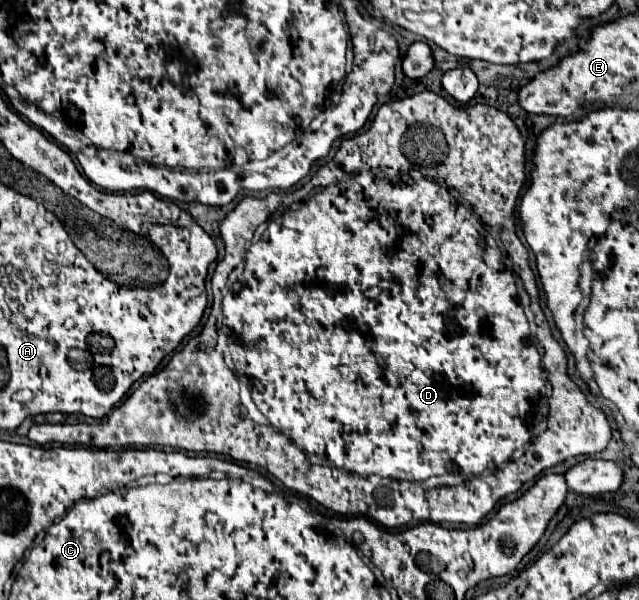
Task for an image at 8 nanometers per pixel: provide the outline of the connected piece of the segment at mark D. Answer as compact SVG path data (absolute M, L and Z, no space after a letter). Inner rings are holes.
M424 90L424 91L423 91L423 92L419 92L419 94L413 94L413 96L407 96L407 97L406 97L406 98L401 98L401 99L398 99L398 100L397 100L397 99L394 99L394 100L391 100L391 101L390 101L390 102L387 102L387 104L383 104L383 106L381 106L381 108L379 108L379 112L377 112L377 116L375 116L375 120L373 120L373 124L371 124L371 128L369 128L369 130L365 130L365 132L363 132L363 134L357 134L357 136L353 136L353 138L345 138L345 140L343 140L343 142L341 142L341 148L339 148L339 152L337 152L337 154L335 154L335 158L333 158L333 160L331 160L331 162L327 162L327 164L325 164L325 166L323 166L323 168L321 168L321 170L319 170L319 172L317 172L317 174L315 174L315 178L319 178L319 180L321 180L321 182L333 182L333 184L327 184L327 186L313 186L313 190L305 190L305 192L309 192L309 194L301 194L301 198L299 198L299 200L295 200L295 202L291 202L291 204L289 204L289 206L287 206L287 208L281 208L281 210L279 210L279 212L275 212L275 208L277 208L277 196L275 196L275 194L271 194L271 196L267 196L267 198L253 198L253 196L245 196L245 198L243 198L243 200L241 200L241 202L239 202L239 204L237 204L237 206L235 206L235 208L233 208L233 210L231 210L231 212L229 212L229 214L227 214L227 216L225 216L225 220L223 220L223 222L221 222L221 226L219 226L219 230L221 230L221 238L223 238L223 242L225 242L225 256L223 256L223 260L221 260L221 262L219 262L219 264L217 264L217 268L215 268L215 274L213 274L213 277L212 277L212 279L211 279L211 290L212 290L212 291L213 291L213 303L212 303L212 306L211 306L211 313L210 313L210 316L209 316L209 318L207 318L207 322L205 322L205 326L203 326L203 330L201 330L201 332L199 332L199 334L197 334L197 336L191 336L191 338L189 338L189 342L187 342L187 344L185 344L185 348L183 348L183 350L179 350L179 352L177 352L177 354L175 354L175 356L173 356L173 358L171 358L171 360L169 360L169 362L167 362L167 366L165 366L165 367L164 367L164 368L163 368L163 369L161 369L161 370L160 370L160 371L159 371L159 372L157 372L157 374L151 374L151 376L149 376L149 378L147 378L147 380L145 380L145 382L143 382L143 384L139 384L139 388L137 388L137 390L135 390L135 392L131 392L131 396L129 396L129 398L127 398L127 400L125 400L125 402L123 402L123 404L121 404L121 406L119 406L119 408L115 408L115 410L113 410L113 414L111 414L111 416L107 416L107 418L105 418L105 420L103 420L103 422L99 422L99 424L33 424L33 426L31 426L31 428L29 428L29 434L27 434L27 438L29 438L29 440L33 440L33 442L37 442L37 444L45 444L45 442L61 442L61 444L81 444L81 446L91 446L91 448L109 448L109 446L165 446L165 448L177 448L177 450L187 450L187 452L194 452L194 453L201 453L201 452L209 452L209 453L215 453L215 454L217 454L217 455L220 455L220 454L223 454L223 456L225 456L225 458L231 458L231 460L232 460L232 461L235 461L235 462L237 462L237 463L242 463L242 464L245 464L245 465L248 465L248 466L250 466L250 467L253 467L253 468L257 468L257 469L258 469L258 468L259 468L259 469L265 469L265 470L267 470L267 471L268 471L268 473L269 473L269 474L271 474L271 475L273 475L273 476L274 476L274 477L275 477L275 478L277 478L277 480L281 480L281 482L283 482L283 484L285 484L285 486L287 486L287 488L289 488L289 490L295 490L295 492L299 492L299 494L303 494L303 496L309 496L309 498L313 498L313 500L315 500L315 502L319 502L319 504L321 504L321 506L325 506L325 508L327 508L327 510L331 510L331 512L335 512L335 514L339 514L339 516L363 516L363 518L367 518L367 520L375 520L375 522L377 522L377 524L381 524L381 526L383 526L383 528L389 528L389 530L393 530L393 528L401 528L401 526L405 526L405 524L417 524L417 522L433 522L433 524L441 524L441 522L451 522L451 524L467 524L467 526L475 526L475 524L479 524L479 520L481 520L481 518L485 518L485 516L487 516L487 514L489 514L489 512L491 512L491 510L493 510L493 506L495 506L495 504L497 504L497 502L499 502L499 500L501 500L501 498L505 498L505 496L507 496L507 494L513 494L513 492L517 492L517 490L519 490L519 488L521 488L521 484L525 484L525 482L527 482L527 480L531 480L531 478L535 478L535 476L537 476L537 474L539 474L539 472L541 472L541 470L545 470L545 468L551 468L551 466L555 466L555 464L559 464L559 462L563 462L563 460L566 460L566 459L567 459L567 458L569 458L569 457L576 457L576 456L589 456L589 454L599 454L599 452L603 452L603 450L605 450L605 448L607 448L607 444L609 444L609 440L611 440L611 436L613 436L613 430L611 430L611 424L609 424L609 420L607 420L607 416L605 416L605 412L603 412L603 410L601 410L601 408L599 408L599 406L595 406L595 404L591 404L591 402L589 402L589 400L587 400L587 396L585 396L585 392L583 392L583 390L581 390L581 386L579 386L579 384L577 384L577 382L575 382L575 380L573 380L573 378L571 378L571 376L569 376L569 372L567 372L567 354L565 354L565 350L563 350L563 346L561 346L561 344L559 344L559 340L557 340L557 338L555 338L555 336L553 336L553 334L551 334L551 326L549 326L549 322L547 322L547 320L545 320L545 314L535 314L535 320L537 320L537 324L539 324L539 330L537 330L537 338L541 338L541 346L545 346L545 358L543 358L543 362L545 362L545 370L547 370L547 374L549 374L549 382L551 382L551 384L553 384L553 396L551 396L551 400L549 400L549 410L551 410L551 412L549 412L549 426L547 426L547 430L545 430L545 432L541 432L541 433L539 433L539 436L537 436L537 438L535 438L535 442L534 442L534 447L535 447L535 448L534 448L534 451L533 451L533 452L527 452L527 454L525 454L525 456L523 456L523 458L521 458L521 460L513 460L513 462L509 462L509 460L511 460L511 456L513 456L513 452L515 452L515 450L517 450L517 448L521 448L521 446L523 446L523 444L525 444L525 442L529 442L529 440L531 440L531 438L533 438L533 432L531 432L531 428L533 428L533 412L529 412L529 410L533 410L533 404L535 404L535 402L537 402L537 398L539 398L539 400L541 400L541 396L543 396L543 390L545 390L545 384L547 384L547 374L545 374L545 370L543 370L543 364L541 364L541 352L539 352L539 346L531 346L531 332L529 332L529 322L527 322L527 316L525 316L525 308L523 308L523 304L521 304L521 302L519 302L519 300L517 300L517 284L515 284L515 274L513 274L513 270L517 270L517 274L521 274L521 280L523 280L523 282L525 282L525 290L527 290L527 292L529 292L529 296L531 296L531 302L539 302L539 290L537 290L537 282L535 282L535 274L533 274L533 270L531 270L531 268L529 268L529 252L527 252L527 248L525 248L525 246L523 246L523 244L521 244L521 240L519 240L519 238L517 238L517 230L515 230L515 204L517 204L517 196L519 196L519 192L521 192L521 188L523 188L523 184L525 184L525 178L527 178L527 174L525 174L525 140L523 140L523 136L521 136L521 132L519 132L519 128L517 128L517 126L515 126L515 122L513 122L513 120L511 120L511 118L509 118L509 116L507 116L507 112L503 112L503 110L497 110L497 108L493 108L493 106L489 106L489 104L465 104L465 106L455 106L455 104L451 104L451 102L447 102L447 100L445 100L445 98L443 98L443 96L439 96L439 94L435 94L435 92L429 92L429 90ZM263 222L265 222L265 224L267 224L267 228L265 228L265 232L263 232L263 234L261 234L261 236L259 236L259 240L257 240L257 242L253 242L253 244L251 244L251 246L249 246L249 248L247 248L247 254L245 254L245 242L247 242L247 240L251 240L251 238L253 238L253 236L255 236L255 232L257 232L257 230L261 230L261 228L263 228ZM491 228L493 228L493 232L497 232L497 236L499 236L499 240L501 240L501 242L503 242L503 246L505 246L505 252L507 252L507 254L505 254L505 252L503 252L503 250L501 250L501 248L499 248L499 244L497 244L497 240L495 240L495 238L493 238L493 234L491 234ZM507 256L509 256L509 258L511 258L511 262L513 262L513 270L511 270L511 268L509 268L509 266L507 266ZM175 396L195 396L195 402L196 402L196 403L197 403L197 405L198 405L198 406L199 406L199 407L200 407L200 409L201 409L201 414L199 414L199 410L197 410L197 413L196 413L196 414L194 414L194 415L192 415L192 416L190 416L190 417L187 417L187 418L186 418L186 417L183 417L183 416L181 416L181 414L179 414L179 412L175 412L175 410L173 410L173 404L171 404L171 400L173 400L173 398L175 398ZM499 466L501 466L501 470L499 470L499 472L497 472L497 474L491 474L491 476L483 476L483 478L471 478L471 480L467 480L467 482L463 482L463 484L459 484L459 486L439 486L439 488L431 488L431 490L423 490L423 486L421 486L421 484L417 484L417 482L421 482L421 480L427 480L427 478L431 478L431 476L443 476L443 474L449 474L449 472L459 472L459 474L461 474L461 476L479 476L479 474L481 474L481 472L483 472L483 470L495 470L495 468L499 468Z

